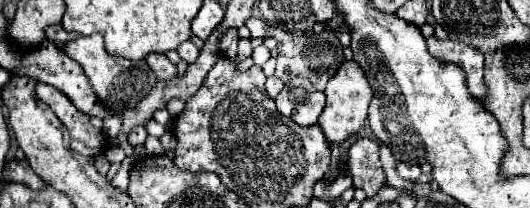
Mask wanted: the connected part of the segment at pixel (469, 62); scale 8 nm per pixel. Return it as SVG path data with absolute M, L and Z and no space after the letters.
M432 36L426 42L428 42L428 50L432 56L436 56L442 62L458 64L466 72L468 90L472 90L472 94L478 100L484 100L488 96L488 88L482 78L482 70L484 70L484 54L482 52L476 52L476 48L472 48L464 42L458 42L458 40L456 42L454 40L440 42Z

